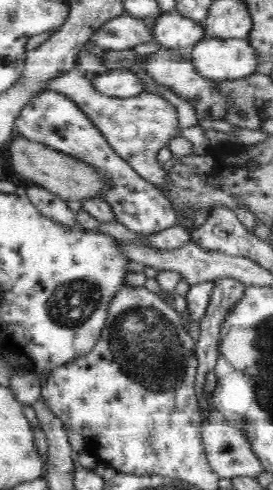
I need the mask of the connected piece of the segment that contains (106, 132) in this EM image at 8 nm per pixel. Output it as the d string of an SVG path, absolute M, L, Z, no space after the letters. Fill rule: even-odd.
M77 67L47 81L42 88L36 90L34 97L45 91L62 94L70 99L89 117L122 159L125 159L144 179L161 186L165 195L172 193L172 180L168 179L169 173L162 169L156 158L159 149L169 143L170 139L180 135L178 112L172 103L155 93L150 93L148 88L136 97L115 98L104 95Z

